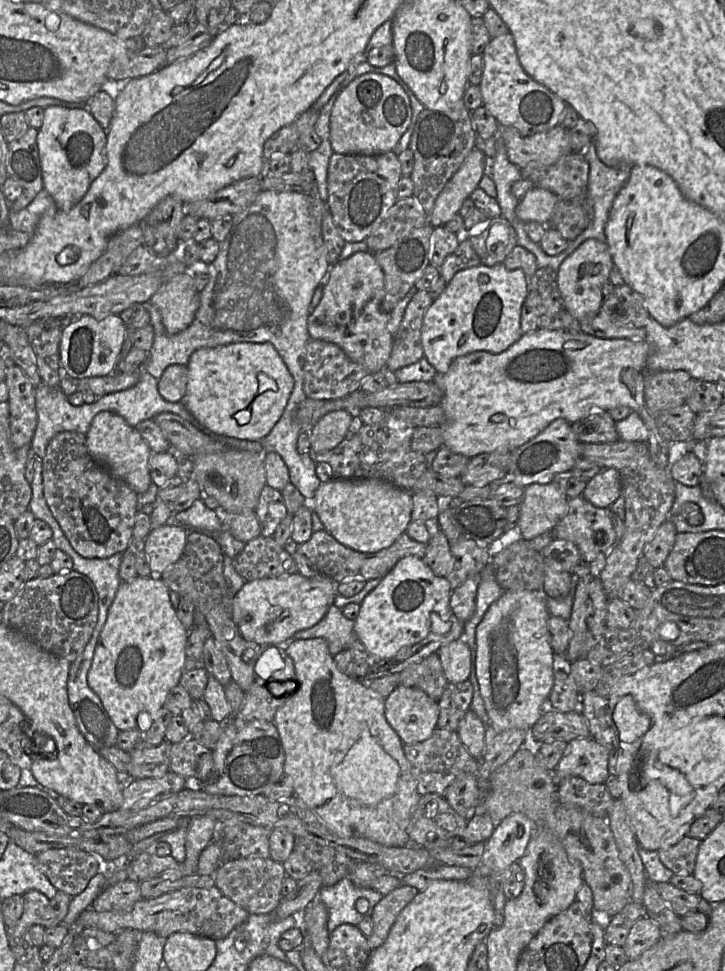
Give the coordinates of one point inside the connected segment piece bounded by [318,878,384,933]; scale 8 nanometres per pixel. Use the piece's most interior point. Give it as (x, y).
(339, 899)

